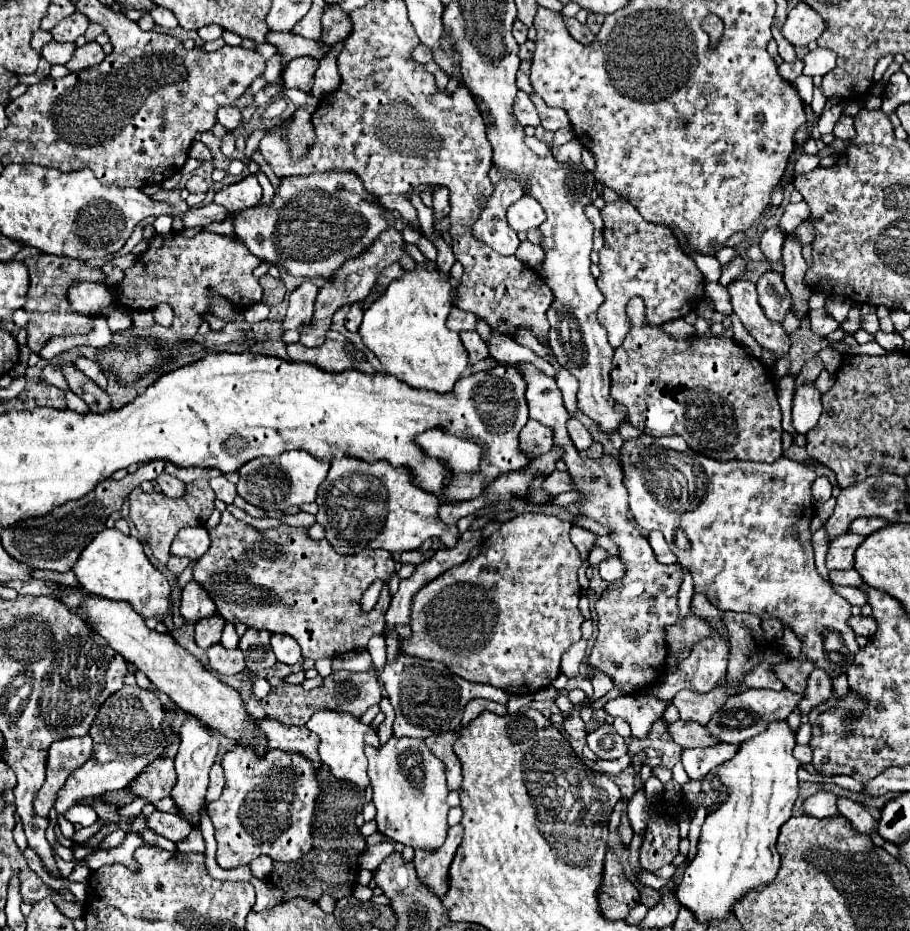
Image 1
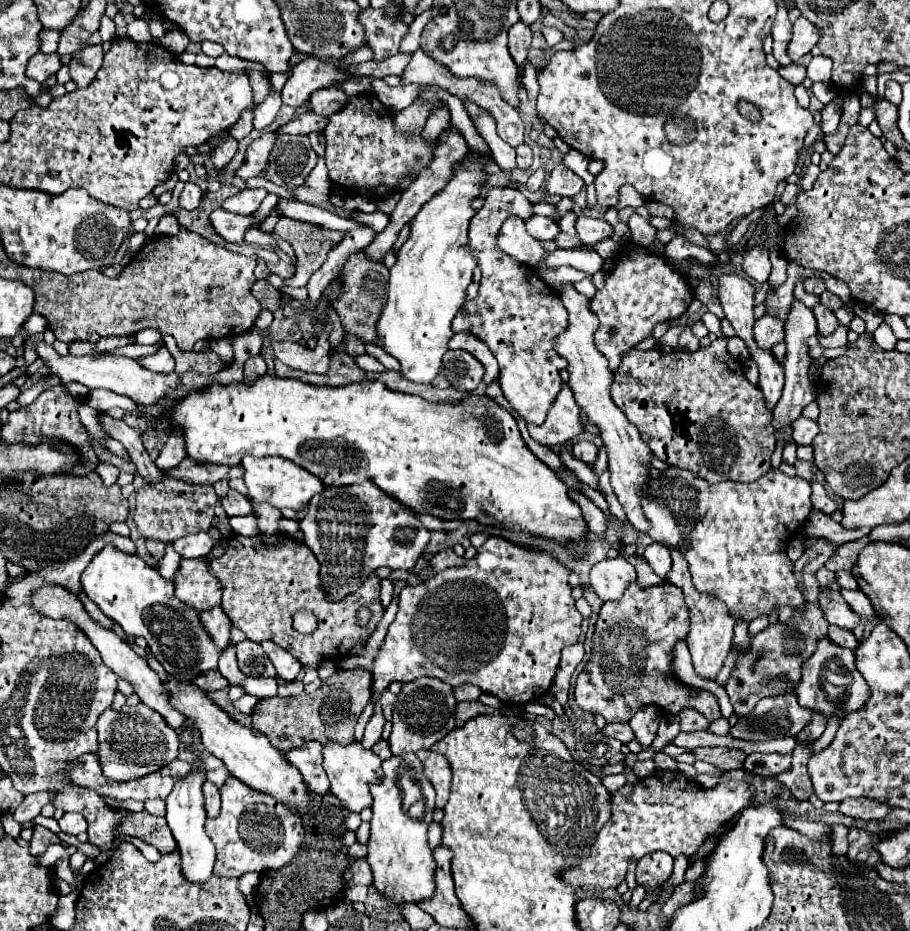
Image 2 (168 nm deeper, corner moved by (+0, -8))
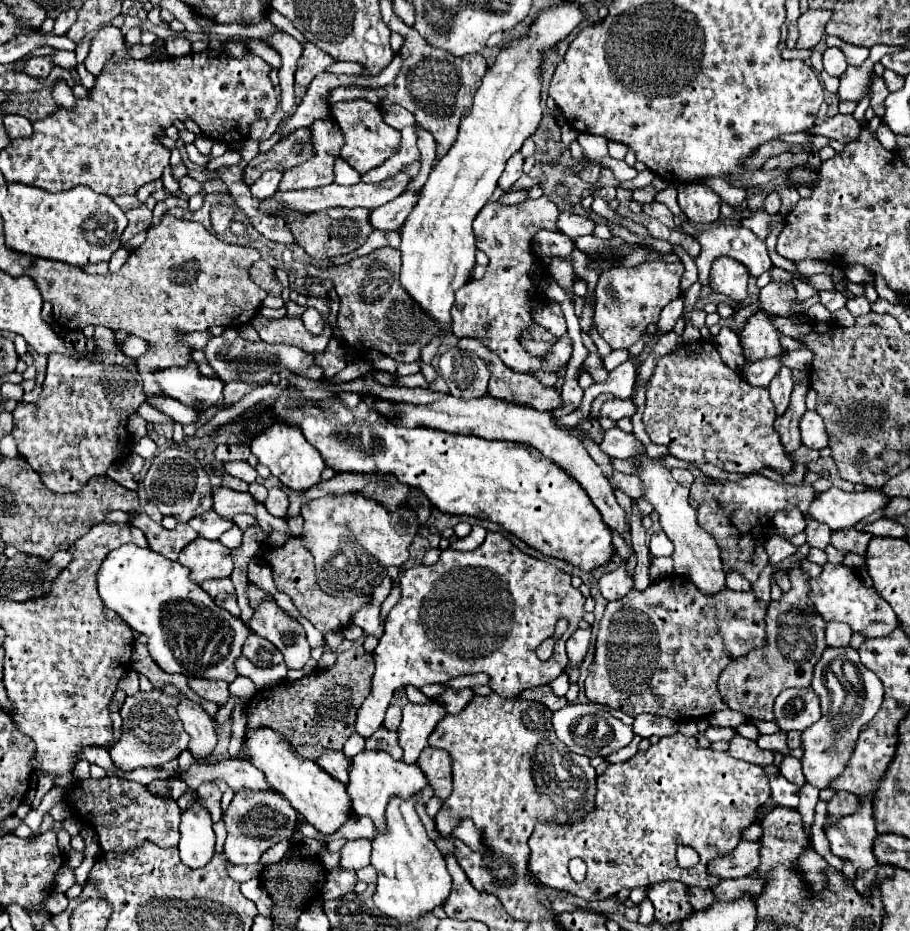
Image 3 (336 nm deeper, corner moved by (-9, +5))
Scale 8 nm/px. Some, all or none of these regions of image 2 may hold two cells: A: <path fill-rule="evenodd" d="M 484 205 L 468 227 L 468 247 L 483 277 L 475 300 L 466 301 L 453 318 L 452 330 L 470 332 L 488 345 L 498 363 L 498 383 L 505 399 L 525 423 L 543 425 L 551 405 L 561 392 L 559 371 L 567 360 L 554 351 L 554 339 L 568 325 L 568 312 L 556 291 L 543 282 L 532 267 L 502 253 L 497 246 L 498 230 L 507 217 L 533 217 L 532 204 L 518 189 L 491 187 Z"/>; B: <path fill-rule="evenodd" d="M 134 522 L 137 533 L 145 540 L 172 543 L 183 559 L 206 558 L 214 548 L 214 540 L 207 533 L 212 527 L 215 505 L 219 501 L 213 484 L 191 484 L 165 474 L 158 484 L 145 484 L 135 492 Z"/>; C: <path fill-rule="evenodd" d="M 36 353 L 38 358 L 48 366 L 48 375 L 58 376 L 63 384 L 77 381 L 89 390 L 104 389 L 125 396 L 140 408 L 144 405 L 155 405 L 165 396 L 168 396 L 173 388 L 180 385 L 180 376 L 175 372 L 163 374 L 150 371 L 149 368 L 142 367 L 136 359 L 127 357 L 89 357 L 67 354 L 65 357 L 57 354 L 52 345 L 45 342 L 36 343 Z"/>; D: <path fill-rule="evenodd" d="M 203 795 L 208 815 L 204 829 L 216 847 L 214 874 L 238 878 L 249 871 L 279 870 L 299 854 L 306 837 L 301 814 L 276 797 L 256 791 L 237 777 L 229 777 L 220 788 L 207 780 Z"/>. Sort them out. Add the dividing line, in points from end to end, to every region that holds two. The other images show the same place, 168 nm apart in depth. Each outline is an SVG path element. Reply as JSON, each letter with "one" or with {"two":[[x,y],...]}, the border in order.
{"A":"one","B":{"two":[[206,531],[201,530],[185,534],[172,543]]},"C":"one","D":{"two":[[220,788],[219,811],[215,817],[208,818]]}}

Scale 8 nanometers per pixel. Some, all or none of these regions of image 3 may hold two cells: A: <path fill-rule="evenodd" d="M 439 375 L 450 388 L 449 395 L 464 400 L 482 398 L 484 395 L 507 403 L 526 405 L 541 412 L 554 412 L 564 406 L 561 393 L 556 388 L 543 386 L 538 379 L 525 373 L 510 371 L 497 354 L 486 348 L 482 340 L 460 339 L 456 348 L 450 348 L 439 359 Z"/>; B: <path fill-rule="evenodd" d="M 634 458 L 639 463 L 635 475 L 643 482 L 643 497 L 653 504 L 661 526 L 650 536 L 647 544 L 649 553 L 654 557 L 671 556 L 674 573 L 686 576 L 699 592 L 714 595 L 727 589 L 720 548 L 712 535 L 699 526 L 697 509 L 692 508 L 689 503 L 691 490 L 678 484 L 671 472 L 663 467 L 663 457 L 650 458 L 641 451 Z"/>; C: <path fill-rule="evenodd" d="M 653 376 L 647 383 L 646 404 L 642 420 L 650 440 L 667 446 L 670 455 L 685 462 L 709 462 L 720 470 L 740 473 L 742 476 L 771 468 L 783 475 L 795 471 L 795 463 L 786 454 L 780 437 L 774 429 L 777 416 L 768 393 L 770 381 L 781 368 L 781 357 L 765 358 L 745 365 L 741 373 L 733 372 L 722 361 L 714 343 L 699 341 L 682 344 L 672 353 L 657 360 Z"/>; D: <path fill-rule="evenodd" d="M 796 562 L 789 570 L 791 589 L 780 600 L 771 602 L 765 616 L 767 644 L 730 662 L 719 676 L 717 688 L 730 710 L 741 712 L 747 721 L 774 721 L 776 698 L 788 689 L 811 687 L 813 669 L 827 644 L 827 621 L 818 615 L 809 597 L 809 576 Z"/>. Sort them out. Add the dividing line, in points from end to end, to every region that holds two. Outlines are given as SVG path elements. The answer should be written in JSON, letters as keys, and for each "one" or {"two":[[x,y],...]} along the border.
{"A":{"two":[[457,347],[472,351],[486,364],[489,371],[486,388],[487,394]]},"B":{"two":[[660,527],[671,542],[671,556]]},"C":{"two":[[741,373],[749,383],[767,389]]},"D":"one"}

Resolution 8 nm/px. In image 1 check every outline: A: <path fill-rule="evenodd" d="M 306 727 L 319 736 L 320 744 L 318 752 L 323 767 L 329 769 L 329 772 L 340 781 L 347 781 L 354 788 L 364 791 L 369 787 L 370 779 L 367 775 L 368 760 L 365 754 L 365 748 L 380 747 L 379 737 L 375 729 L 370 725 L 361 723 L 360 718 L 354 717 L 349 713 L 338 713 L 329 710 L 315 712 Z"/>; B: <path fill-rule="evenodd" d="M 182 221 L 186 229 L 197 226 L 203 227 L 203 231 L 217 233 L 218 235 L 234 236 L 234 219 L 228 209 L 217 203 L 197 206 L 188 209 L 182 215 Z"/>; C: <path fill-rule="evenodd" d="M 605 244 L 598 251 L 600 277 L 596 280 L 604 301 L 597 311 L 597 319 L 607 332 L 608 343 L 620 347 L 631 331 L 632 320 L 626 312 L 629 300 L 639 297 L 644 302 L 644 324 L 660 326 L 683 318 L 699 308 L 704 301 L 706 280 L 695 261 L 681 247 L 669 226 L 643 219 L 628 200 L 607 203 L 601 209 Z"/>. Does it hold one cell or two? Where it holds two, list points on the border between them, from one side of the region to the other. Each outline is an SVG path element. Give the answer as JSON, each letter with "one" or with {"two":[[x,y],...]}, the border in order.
{"A":"one","B":{"two":[[231,217],[227,217],[220,222],[206,224],[203,227]]},"C":"one"}

